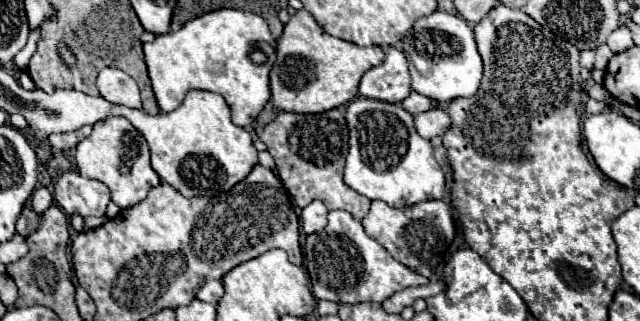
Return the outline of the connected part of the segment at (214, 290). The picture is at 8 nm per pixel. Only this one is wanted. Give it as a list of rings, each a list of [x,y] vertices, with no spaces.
[[[208,281],[196,295],[196,299],[200,301],[206,301],[206,303],[212,303],[216,305],[224,295],[224,287],[222,287],[222,281]]]

